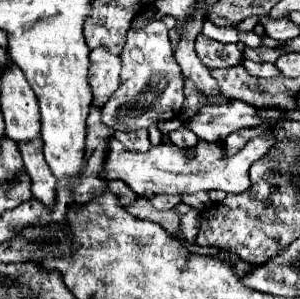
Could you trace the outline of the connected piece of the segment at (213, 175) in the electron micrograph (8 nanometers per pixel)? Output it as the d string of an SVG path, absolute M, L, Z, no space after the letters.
M264 135L264 137L256 137L248 141L246 147L238 151L236 155L224 157L222 145L208 143L208 141L198 141L192 153L186 153L174 145L164 145L164 143L158 147L150 147L146 153L136 153L136 151L126 151L122 143L118 143L116 139L110 139L104 177L126 181L126 185L140 197L146 193L180 195L180 193L196 193L196 191L208 191L208 189L222 189L226 193L242 193L250 187L250 177L248 177L250 165L258 161L272 145L274 145L274 139Z

